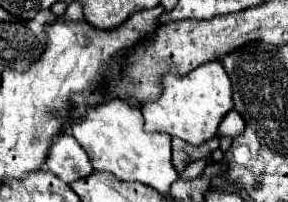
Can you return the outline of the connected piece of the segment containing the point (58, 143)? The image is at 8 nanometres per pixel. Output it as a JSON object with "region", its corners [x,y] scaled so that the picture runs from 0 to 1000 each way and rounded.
{"region":[[[240,658],[191,678],[156,807],[163,807],[163,837],[177,856],[191,856],[212,896],[226,896],[233,916],[323,856],[323,817],[309,797],[309,767],[267,708],[267,688]]]}

